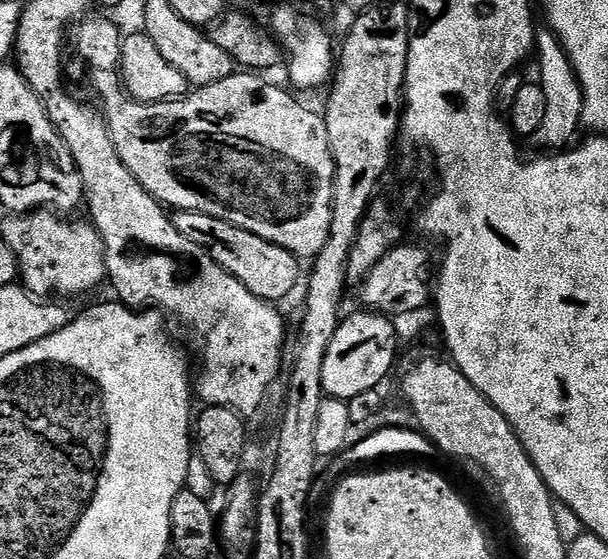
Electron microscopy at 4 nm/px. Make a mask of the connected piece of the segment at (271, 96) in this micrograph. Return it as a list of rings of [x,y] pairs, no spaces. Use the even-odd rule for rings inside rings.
[[[93,17],[80,22],[77,33],[77,53],[89,64],[89,69],[93,72],[93,85],[97,88],[97,93],[101,96],[100,108],[103,110],[105,124],[109,128],[111,139],[115,143],[115,151],[119,159],[135,175],[135,179],[147,190],[151,196],[162,205],[173,211],[195,211],[203,215],[211,215],[215,219],[223,219],[243,231],[251,231],[251,235],[259,235],[259,239],[265,239],[279,247],[286,249],[298,259],[312,259],[323,251],[323,245],[327,243],[327,235],[331,231],[331,211],[333,210],[333,184],[335,183],[335,159],[331,155],[331,143],[327,139],[327,127],[324,116],[320,112],[312,113],[305,105],[300,105],[294,94],[288,88],[280,89],[277,85],[268,85],[264,81],[264,76],[254,75],[249,71],[234,72],[232,77],[223,79],[214,85],[207,85],[190,92],[188,95],[163,101],[160,103],[142,103],[134,101],[125,92],[124,84],[120,75],[121,42],[123,33],[117,30],[117,25],[113,21],[108,21],[105,17]]]

